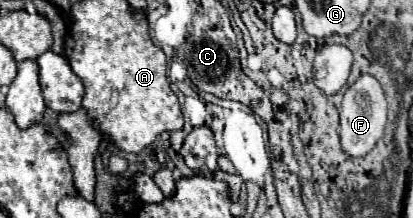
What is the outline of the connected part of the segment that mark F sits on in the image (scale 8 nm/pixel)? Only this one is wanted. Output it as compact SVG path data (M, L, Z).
M362 75L352 87L346 89L340 105L340 143L342 151L354 159L368 155L374 145L384 137L384 119L386 119L386 97L380 83L372 75Z

